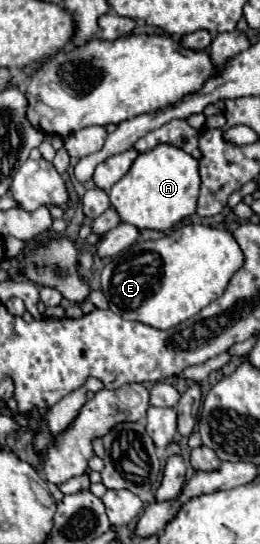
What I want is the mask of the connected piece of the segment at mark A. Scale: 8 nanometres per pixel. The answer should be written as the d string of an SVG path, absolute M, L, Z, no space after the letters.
M161 144L143 152L133 162L129 174L121 178L109 192L111 206L117 210L121 222L137 230L167 230L195 212L199 196L199 168L197 160L187 152Z

